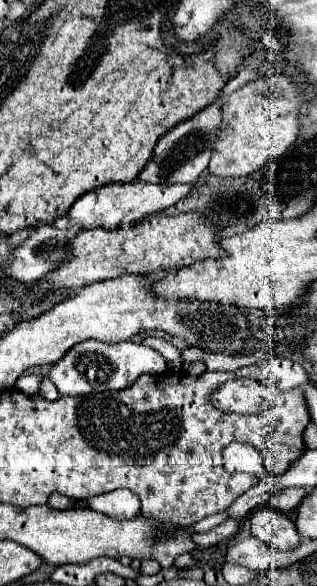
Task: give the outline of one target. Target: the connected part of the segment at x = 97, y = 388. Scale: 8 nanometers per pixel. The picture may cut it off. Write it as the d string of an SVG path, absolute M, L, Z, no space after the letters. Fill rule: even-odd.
M84 341L74 345L50 371L52 383L58 387L60 395L88 395L88 393L100 393L100 391L122 391L130 387L140 375L160 375L166 371L164 357L134 341L122 341L122 343L102 343L102 341Z

